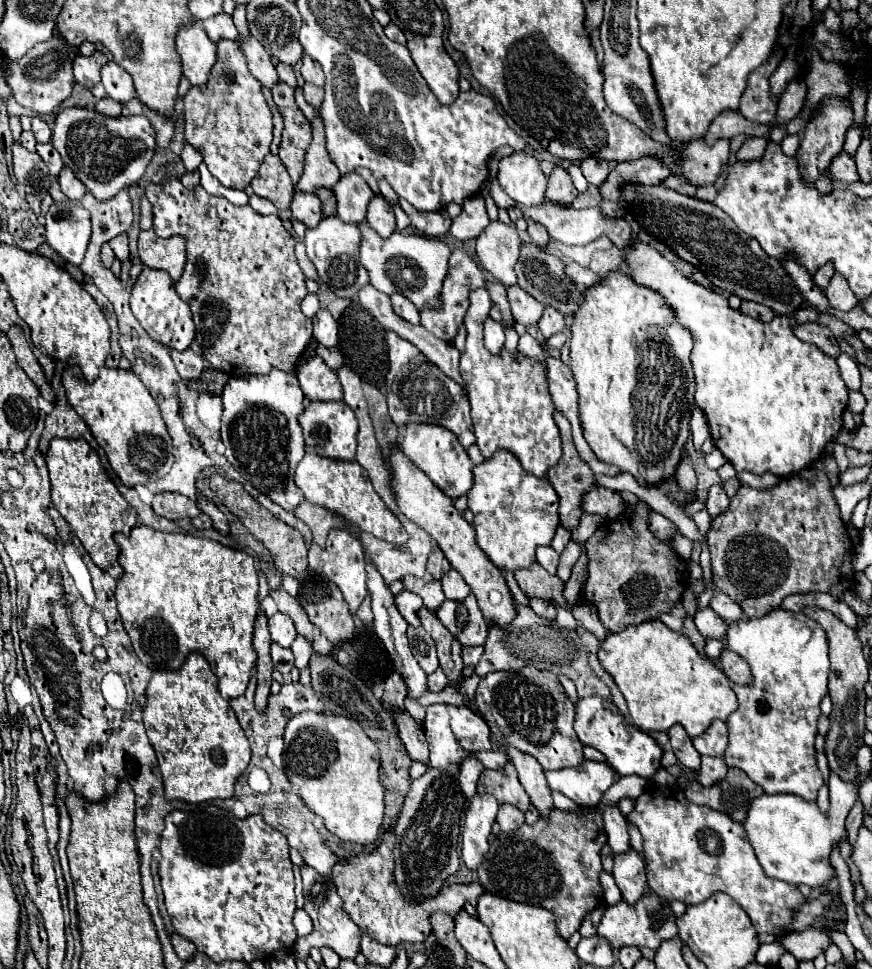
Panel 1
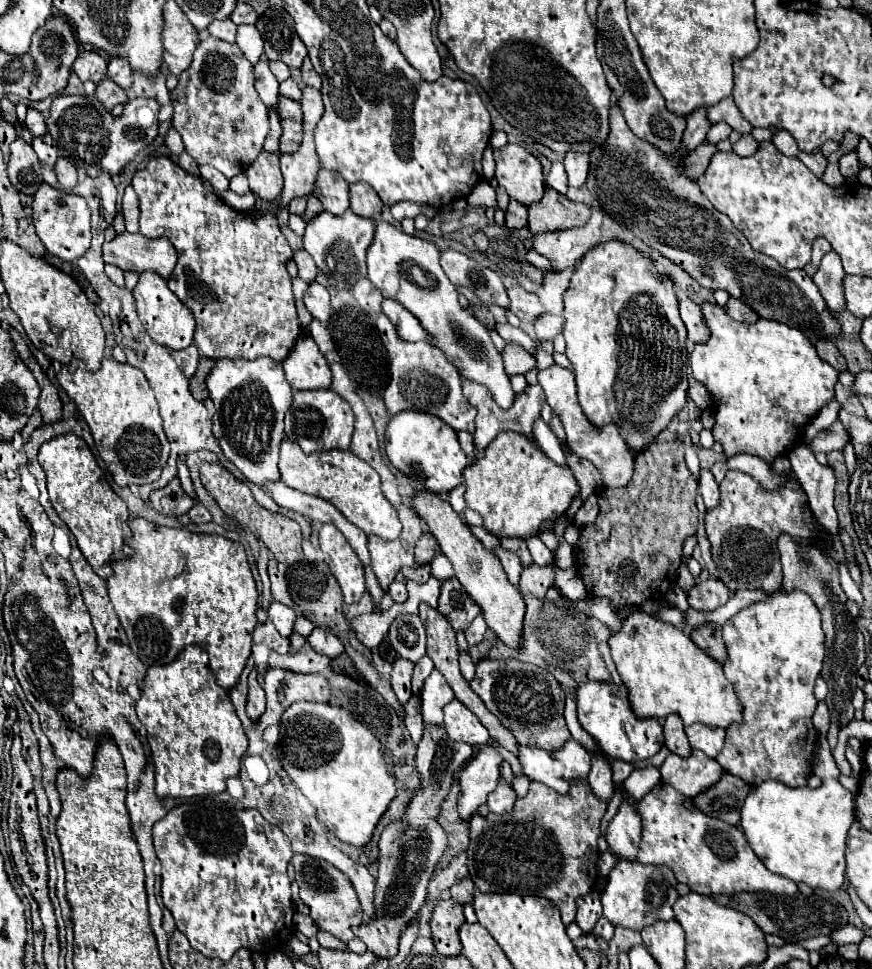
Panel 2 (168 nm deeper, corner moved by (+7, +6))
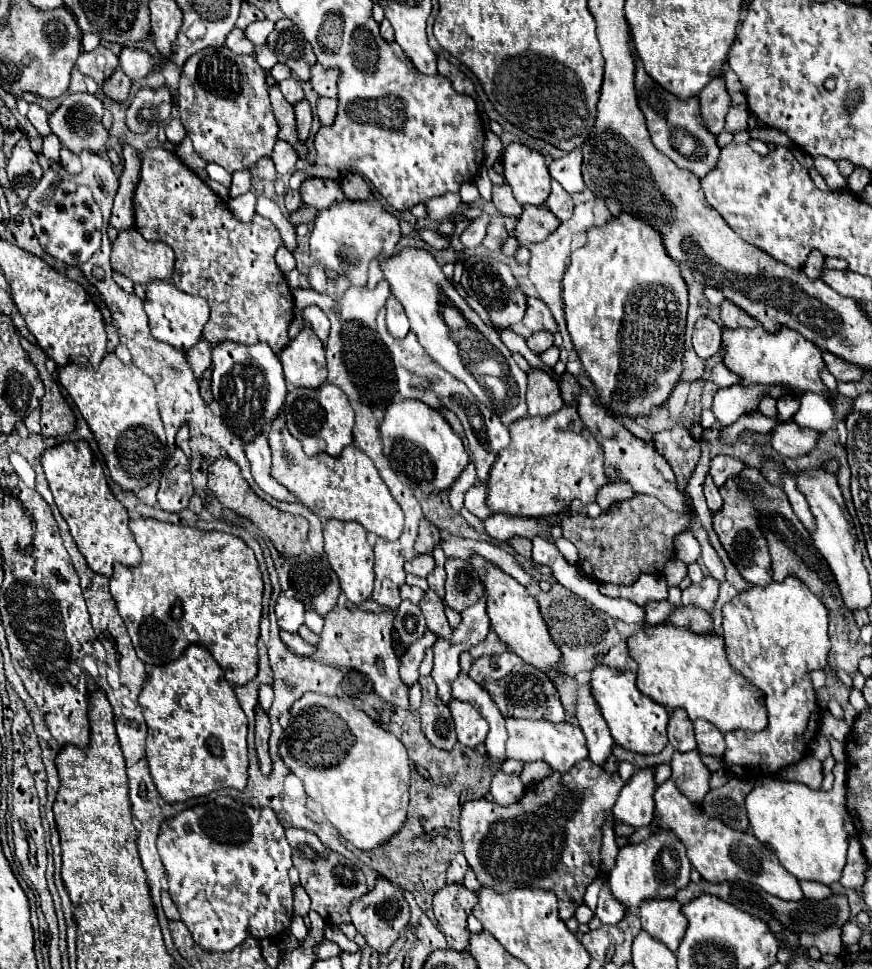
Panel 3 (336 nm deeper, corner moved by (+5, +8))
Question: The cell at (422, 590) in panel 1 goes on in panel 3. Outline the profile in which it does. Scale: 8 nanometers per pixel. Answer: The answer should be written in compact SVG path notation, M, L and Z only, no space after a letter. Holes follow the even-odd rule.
M419 554L419 556L415 556L413 560L409 560L405 564L405 570L409 574L421 576L421 578L425 578L427 574L431 574L433 568L435 568L435 562L433 562L433 556L429 556L429 554Z

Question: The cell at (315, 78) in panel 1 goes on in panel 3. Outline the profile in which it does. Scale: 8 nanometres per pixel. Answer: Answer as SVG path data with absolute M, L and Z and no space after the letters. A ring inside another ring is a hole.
M315 64L311 68L311 84L315 88L315 92L319 96L329 96L329 98L335 98L337 96L337 88L335 88L335 72L331 70L325 70L321 64Z

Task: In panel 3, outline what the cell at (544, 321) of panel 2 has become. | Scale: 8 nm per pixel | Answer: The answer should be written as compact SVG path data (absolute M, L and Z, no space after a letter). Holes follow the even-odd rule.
M545 330L535 332L531 338L527 338L527 346L529 346L535 354L545 352L547 348L553 346L553 332L545 332Z

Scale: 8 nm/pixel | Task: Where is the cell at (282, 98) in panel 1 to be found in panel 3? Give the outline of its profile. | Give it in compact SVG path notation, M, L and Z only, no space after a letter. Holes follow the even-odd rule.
M301 100L293 108L295 108L295 118L297 118L299 140L305 142L307 136L309 136L309 130L311 130L311 106L309 106L307 100Z

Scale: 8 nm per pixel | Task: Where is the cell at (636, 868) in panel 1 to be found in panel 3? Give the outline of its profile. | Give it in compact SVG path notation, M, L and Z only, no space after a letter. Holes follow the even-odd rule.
M639 770L631 776L631 780L623 786L615 806L613 818L619 824L627 824L635 830L649 826L653 820L653 792L655 792L653 770Z

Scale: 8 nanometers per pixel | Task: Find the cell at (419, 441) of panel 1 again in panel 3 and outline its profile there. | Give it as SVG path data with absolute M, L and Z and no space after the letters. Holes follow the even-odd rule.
M417 400L389 404L381 422L381 440L383 452L389 458L393 470L411 486L421 488L425 494L449 490L469 464L469 452L463 440L451 430L443 414Z

